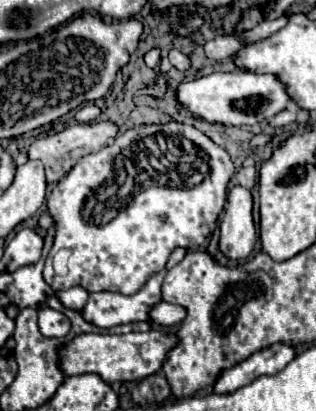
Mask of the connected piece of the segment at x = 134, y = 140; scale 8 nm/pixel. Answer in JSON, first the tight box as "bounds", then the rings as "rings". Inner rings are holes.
{"bounds":[44,121,234,295],"rings":[[[170,121],[166,125],[142,125],[124,131],[108,147],[82,157],[52,189],[48,211],[56,221],[56,239],[44,265],[44,281],[54,291],[76,285],[90,293],[118,291],[132,295],[140,291],[154,273],[164,269],[176,247],[196,249],[214,231],[232,175],[234,163],[230,155],[192,125]],[[182,167],[192,167],[192,173],[182,173]],[[60,249],[70,249],[64,275],[54,273],[54,255]]]}

